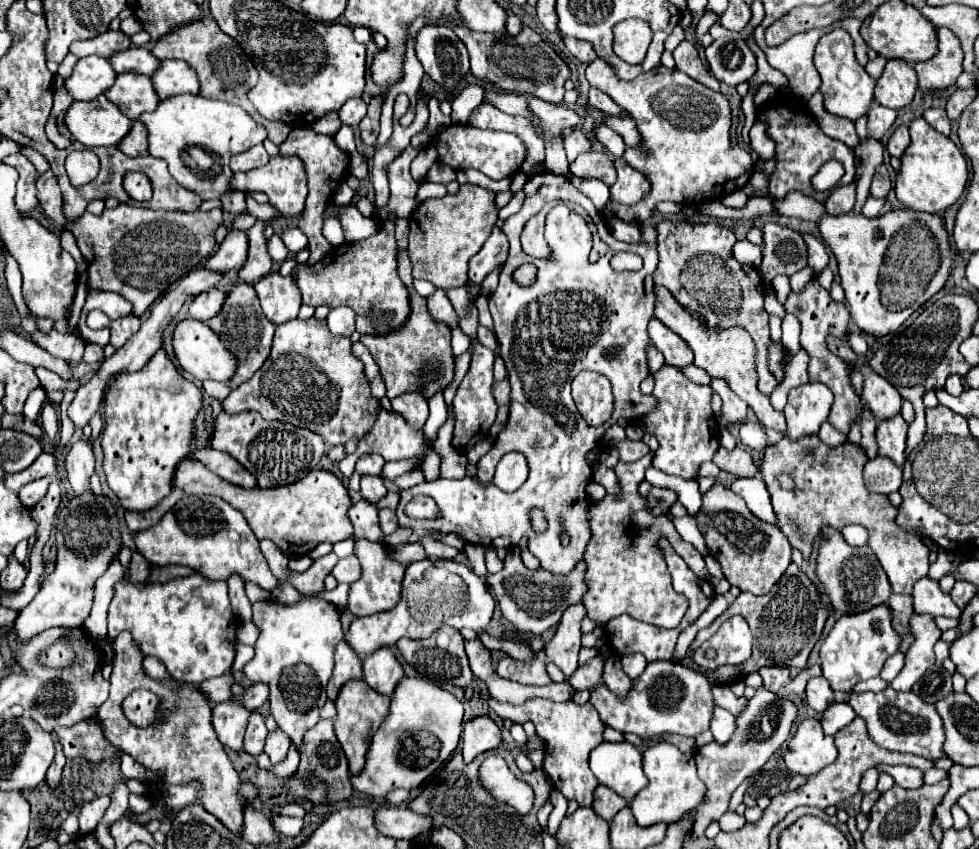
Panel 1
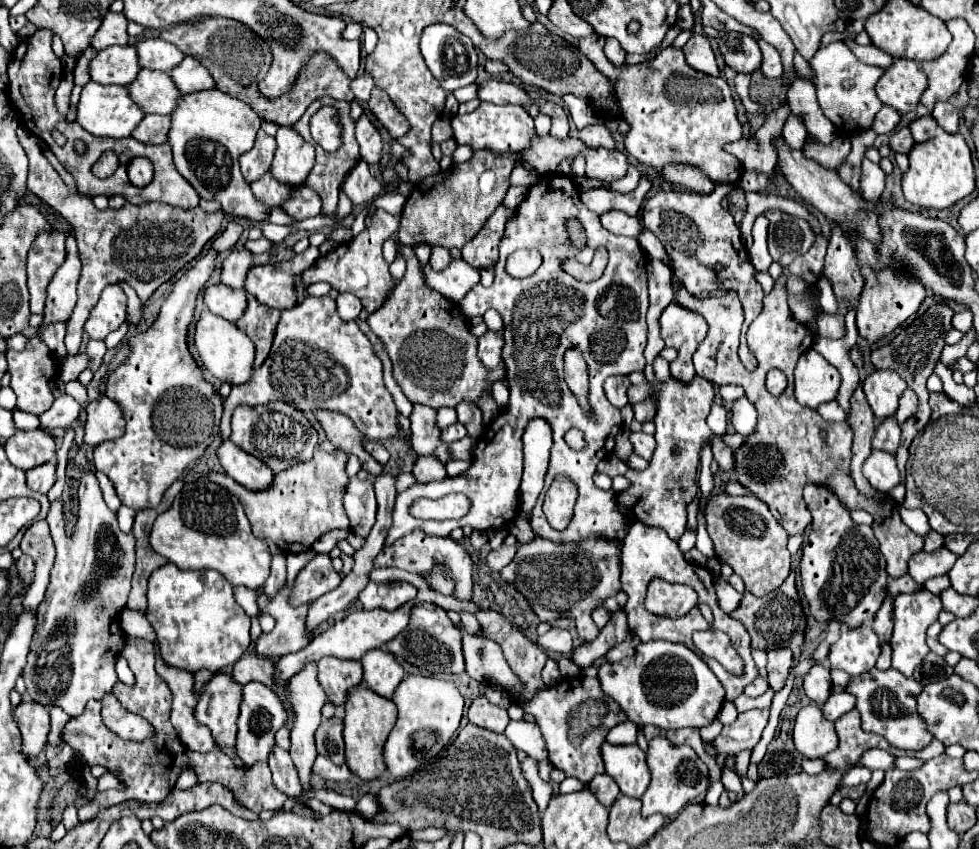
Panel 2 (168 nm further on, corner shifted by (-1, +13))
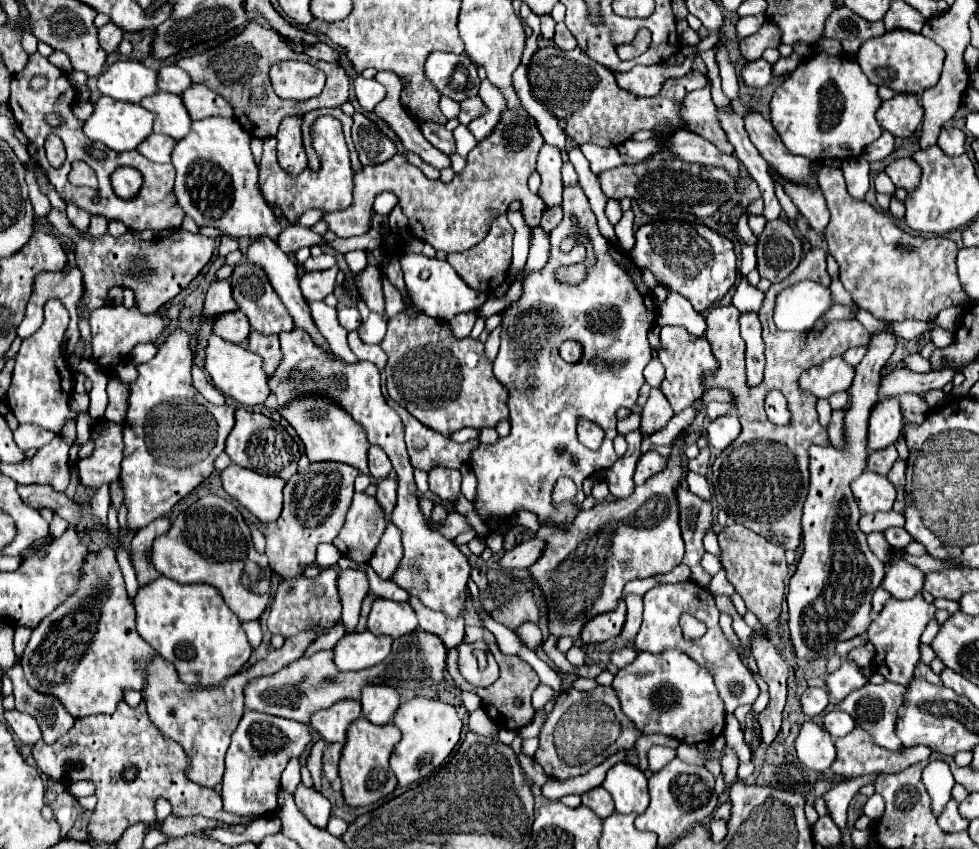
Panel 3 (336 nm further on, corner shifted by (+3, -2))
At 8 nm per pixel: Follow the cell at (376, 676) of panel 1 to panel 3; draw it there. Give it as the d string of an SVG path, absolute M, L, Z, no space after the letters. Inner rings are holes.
M365 684L361 690L363 716L373 724L389 724L395 710L399 708L399 692L379 684Z

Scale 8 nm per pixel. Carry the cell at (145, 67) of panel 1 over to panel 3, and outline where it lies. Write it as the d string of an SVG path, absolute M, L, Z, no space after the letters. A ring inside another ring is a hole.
M175 64L163 66L157 72L157 86L165 92L173 92L173 94L181 94L187 86L191 84L191 78Z

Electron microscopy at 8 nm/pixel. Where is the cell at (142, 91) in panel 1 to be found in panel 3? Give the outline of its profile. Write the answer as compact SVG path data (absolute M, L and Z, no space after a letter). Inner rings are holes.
M155 92L139 102L143 108L155 114L153 132L167 134L175 140L181 140L191 130L191 118L183 106L181 96L173 96L171 92Z

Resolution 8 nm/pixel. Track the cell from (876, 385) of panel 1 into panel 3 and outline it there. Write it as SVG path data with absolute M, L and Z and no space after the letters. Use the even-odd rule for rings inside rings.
M883 398L873 406L869 416L869 450L881 450L895 444L903 428L897 398Z

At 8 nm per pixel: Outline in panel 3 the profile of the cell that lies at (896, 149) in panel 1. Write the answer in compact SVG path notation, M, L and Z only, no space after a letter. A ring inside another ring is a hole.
M897 158L893 160L885 172L889 174L889 178L893 180L893 184L897 188L905 188L907 192L913 192L919 184L919 178L921 178L921 168L915 160L911 158Z

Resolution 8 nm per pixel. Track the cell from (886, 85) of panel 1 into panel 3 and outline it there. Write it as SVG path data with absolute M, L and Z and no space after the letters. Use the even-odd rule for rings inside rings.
M895 94L877 110L877 122L893 136L911 136L923 120L923 108L917 94Z

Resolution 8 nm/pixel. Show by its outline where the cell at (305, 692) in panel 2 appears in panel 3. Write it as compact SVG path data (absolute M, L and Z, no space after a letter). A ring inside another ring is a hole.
M301 782L295 790L295 804L309 818L311 824L319 828L327 826L327 820L331 816L331 802L321 792L305 788L305 784Z

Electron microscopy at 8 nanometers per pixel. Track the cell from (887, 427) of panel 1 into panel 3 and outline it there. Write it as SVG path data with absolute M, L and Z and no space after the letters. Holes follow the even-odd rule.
M891 444L891 448L883 448L881 452L869 452L867 470L887 476L887 472L889 472L891 466L895 464L897 456L899 456L899 454L897 454L897 448L895 448L893 444Z

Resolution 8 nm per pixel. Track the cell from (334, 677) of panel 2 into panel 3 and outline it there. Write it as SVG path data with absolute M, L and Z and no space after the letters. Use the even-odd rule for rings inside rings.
M339 700L337 704L323 708L311 716L311 726L327 742L345 742L345 732L349 724L361 716L359 700Z

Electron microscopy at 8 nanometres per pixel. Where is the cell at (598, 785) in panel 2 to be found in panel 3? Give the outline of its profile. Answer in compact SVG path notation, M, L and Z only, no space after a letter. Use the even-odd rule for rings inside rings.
M601 786L585 792L581 798L583 798L583 806L591 808L591 810L593 810L599 818L603 818L603 820L615 812L611 794L609 794L605 788L601 788Z

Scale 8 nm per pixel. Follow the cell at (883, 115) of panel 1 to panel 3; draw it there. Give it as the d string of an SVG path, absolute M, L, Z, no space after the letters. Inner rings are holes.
M883 132L881 138L877 138L873 144L869 144L869 148L865 148L863 156L865 156L865 160L873 162L873 160L887 158L893 150L895 150L895 138L893 138L893 134Z

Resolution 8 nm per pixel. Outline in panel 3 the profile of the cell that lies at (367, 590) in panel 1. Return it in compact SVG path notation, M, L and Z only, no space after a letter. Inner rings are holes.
M377 598L371 606L367 628L373 634L389 634L391 638L399 638L417 628L417 616L407 602Z

